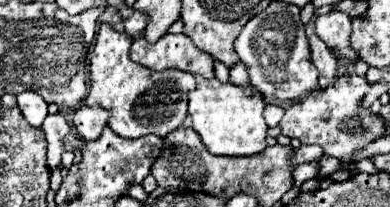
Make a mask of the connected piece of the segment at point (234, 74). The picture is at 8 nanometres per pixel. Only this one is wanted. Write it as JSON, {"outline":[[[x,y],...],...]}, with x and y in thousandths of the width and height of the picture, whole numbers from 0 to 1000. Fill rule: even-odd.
{"outline":[[[610,304],[610,314],[600,314],[600,324],[590,333],[590,391],[595,391],[600,411],[621,420],[621,430],[646,430],[646,440],[651,440],[646,469],[677,478],[672,449],[662,449],[662,430],[651,430],[651,411],[641,411],[641,362],[631,353],[631,324],[626,324],[621,304]]]}

